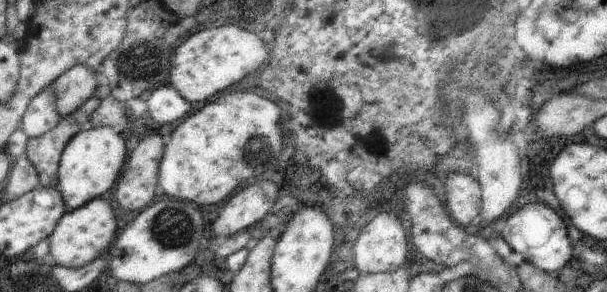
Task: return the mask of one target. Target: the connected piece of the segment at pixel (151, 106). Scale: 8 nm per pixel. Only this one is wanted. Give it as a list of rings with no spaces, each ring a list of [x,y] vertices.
[[[170,84],[152,90],[145,97],[150,120],[159,124],[171,124],[181,116],[187,116],[191,103],[187,102]]]

